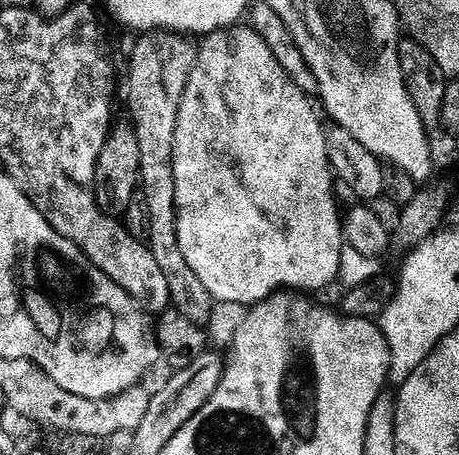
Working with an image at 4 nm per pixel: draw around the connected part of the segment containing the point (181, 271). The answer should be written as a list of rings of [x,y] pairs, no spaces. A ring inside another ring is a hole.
[[[156,31],[138,38],[137,49],[129,56],[131,66],[127,69],[127,101],[131,104],[131,117],[137,131],[137,143],[141,143],[141,171],[139,180],[141,191],[149,199],[149,235],[147,241],[153,251],[153,259],[161,267],[165,274],[165,280],[169,283],[169,295],[171,305],[181,315],[185,315],[190,321],[207,323],[211,317],[211,305],[213,299],[209,291],[205,291],[205,283],[197,279],[193,267],[185,263],[185,255],[181,255],[181,243],[177,239],[177,211],[175,210],[175,180],[173,179],[173,147],[177,135],[177,115],[181,111],[181,99],[185,95],[185,87],[189,83],[189,75],[195,66],[197,52],[196,42],[186,36]]]

